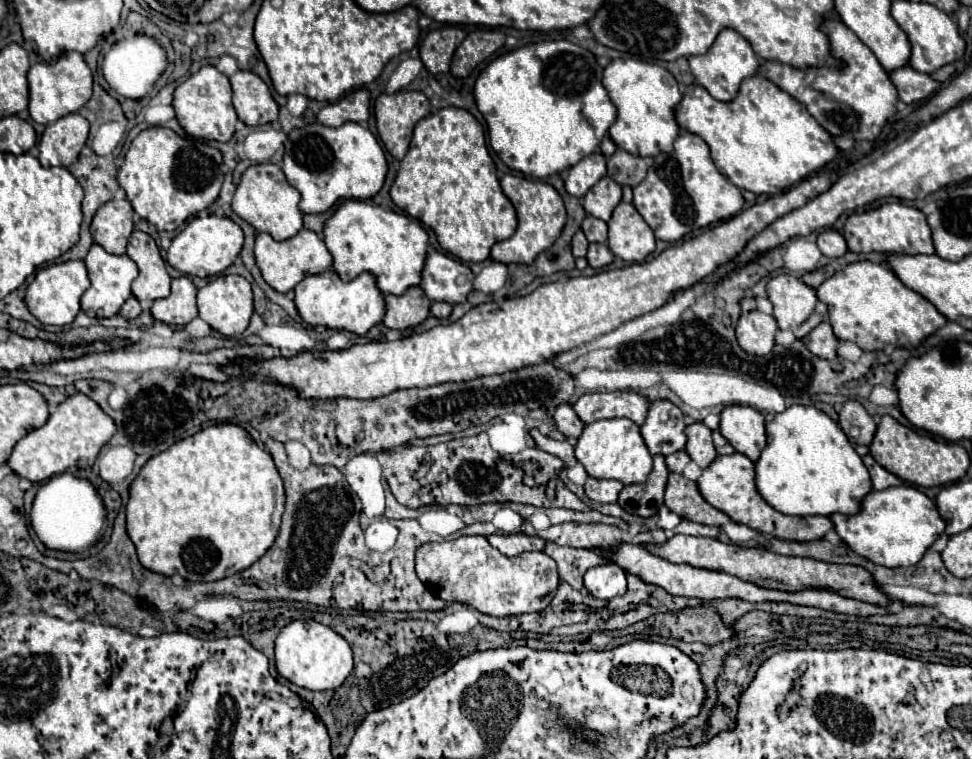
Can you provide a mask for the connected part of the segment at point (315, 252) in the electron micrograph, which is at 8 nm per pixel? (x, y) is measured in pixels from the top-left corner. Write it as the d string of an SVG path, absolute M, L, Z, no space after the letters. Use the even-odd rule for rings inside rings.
M301 230L299 234L295 234L289 240L277 242L273 240L269 234L257 234L255 240L255 258L257 258L257 266L265 278L265 282L275 288L277 292L291 292L303 278L311 276L311 274L319 274L331 268L333 258L325 246L325 242L311 230Z

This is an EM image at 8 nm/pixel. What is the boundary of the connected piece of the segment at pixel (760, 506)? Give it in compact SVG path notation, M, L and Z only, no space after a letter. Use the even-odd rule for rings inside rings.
M739 452L731 456L717 456L713 464L703 470L697 484L699 484L699 492L711 506L731 516L733 522L745 524L757 532L763 532L781 540L791 540L791 542L811 542L811 540L821 540L829 530L833 530L833 522L827 516L809 516L809 518L787 516L777 512L773 506L769 506L757 492L755 464Z

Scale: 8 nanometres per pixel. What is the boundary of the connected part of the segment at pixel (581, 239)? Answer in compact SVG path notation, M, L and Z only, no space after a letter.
M579 230L579 232L573 236L573 256L575 256L575 258L585 256L585 254L587 254L587 246L589 246L589 242L587 242L585 234Z

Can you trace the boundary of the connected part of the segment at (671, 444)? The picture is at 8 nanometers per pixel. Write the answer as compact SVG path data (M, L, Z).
M669 400L651 402L649 416L641 426L641 436L651 454L669 456L687 444L683 412Z

